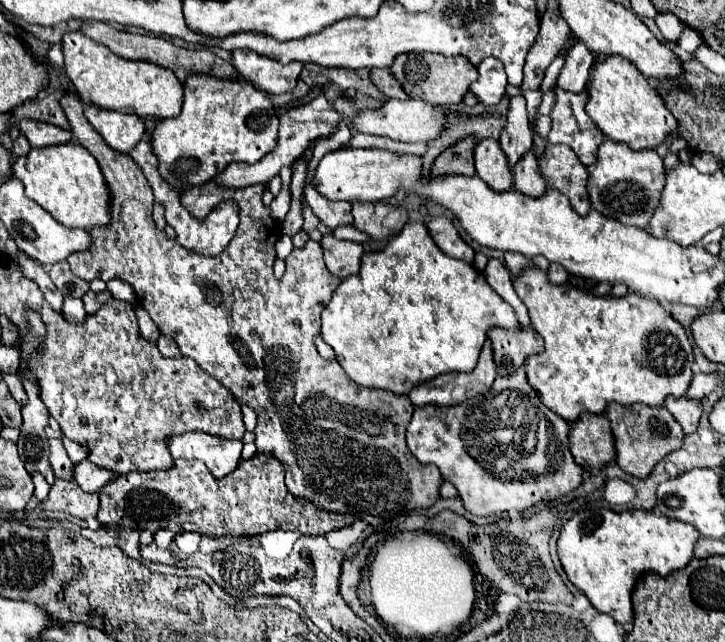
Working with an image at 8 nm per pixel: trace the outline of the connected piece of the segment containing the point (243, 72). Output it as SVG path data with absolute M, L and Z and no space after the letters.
M234 50L232 64L240 72L240 76L252 82L258 90L270 94L282 94L296 86L296 80L304 68L302 62L280 64L272 58L264 58L252 50Z

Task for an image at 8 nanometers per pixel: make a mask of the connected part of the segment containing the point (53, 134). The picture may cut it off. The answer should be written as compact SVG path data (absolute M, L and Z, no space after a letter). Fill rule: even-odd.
M22 120L20 122L20 130L22 134L30 140L30 144L34 148L44 148L44 146L52 146L52 144L66 144L72 140L72 132L70 130L62 130L60 126L48 124L48 122L40 122L40 120Z

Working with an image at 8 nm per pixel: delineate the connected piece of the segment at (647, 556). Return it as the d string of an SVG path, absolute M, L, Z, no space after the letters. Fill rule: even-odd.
M586 508L574 514L562 528L558 536L558 558L562 562L564 572L568 574L568 580L592 602L592 606L598 612L610 614L620 624L632 622L632 586L634 578L640 576L640 572L658 572L662 576L668 576L672 570L678 570L680 566L686 566L690 562L692 546L696 544L698 530L692 524L666 518L652 510L624 510L614 512L608 508Z

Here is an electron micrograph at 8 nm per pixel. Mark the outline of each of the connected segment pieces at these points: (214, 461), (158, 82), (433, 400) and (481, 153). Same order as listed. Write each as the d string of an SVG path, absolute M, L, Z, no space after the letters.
M188 432L170 438L168 442L174 458L202 460L214 478L224 478L236 470L242 458L242 440L226 440L204 432Z
M64 32L62 52L66 74L84 104L116 112L134 112L144 118L152 116L158 120L172 118L180 112L182 84L176 80L172 70L164 70L162 66L150 62L120 58L104 44L90 40L82 32Z
M486 340L474 370L440 374L438 378L430 378L428 382L414 386L410 392L406 392L406 396L414 406L454 406L468 398L486 394L492 388L494 378L496 364L492 356L492 344L490 340Z
M486 138L476 144L474 166L476 166L476 174L494 192L506 192L512 188L512 172L508 168L506 156L504 156L498 140Z

